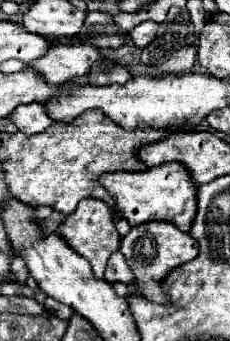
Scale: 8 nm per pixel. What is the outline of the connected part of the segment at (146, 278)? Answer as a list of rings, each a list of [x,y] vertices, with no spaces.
[[[142,223],[132,227],[130,233],[122,239],[120,251],[124,253],[130,269],[136,275],[136,285],[144,297],[152,301],[166,301],[166,295],[160,289],[160,281],[178,265],[194,259],[198,255],[198,241],[184,231],[178,231],[172,223]]]

